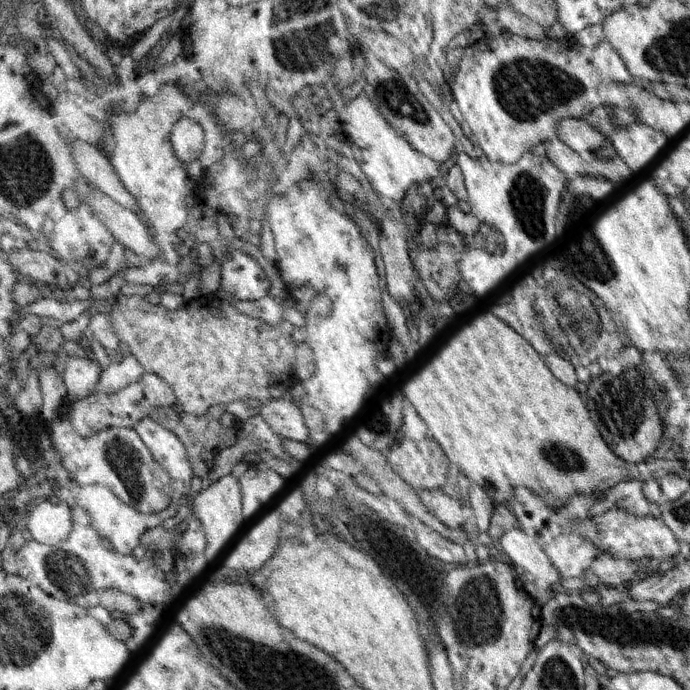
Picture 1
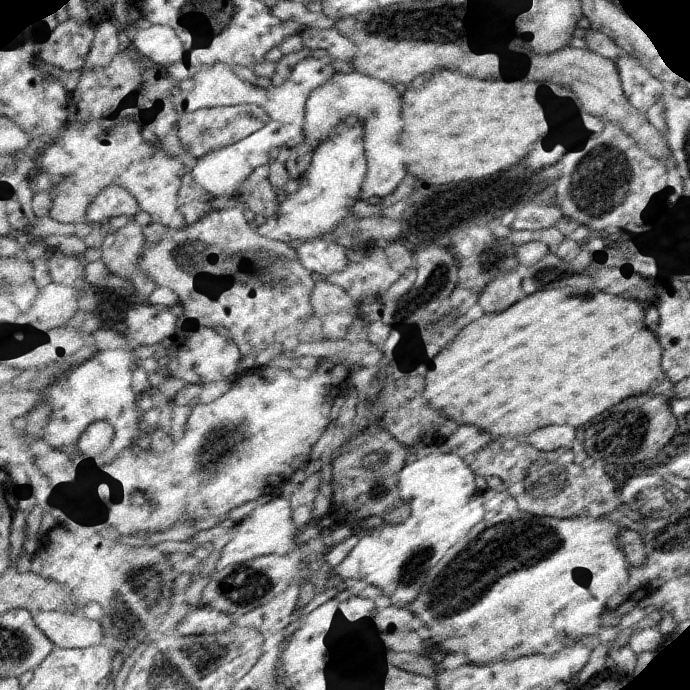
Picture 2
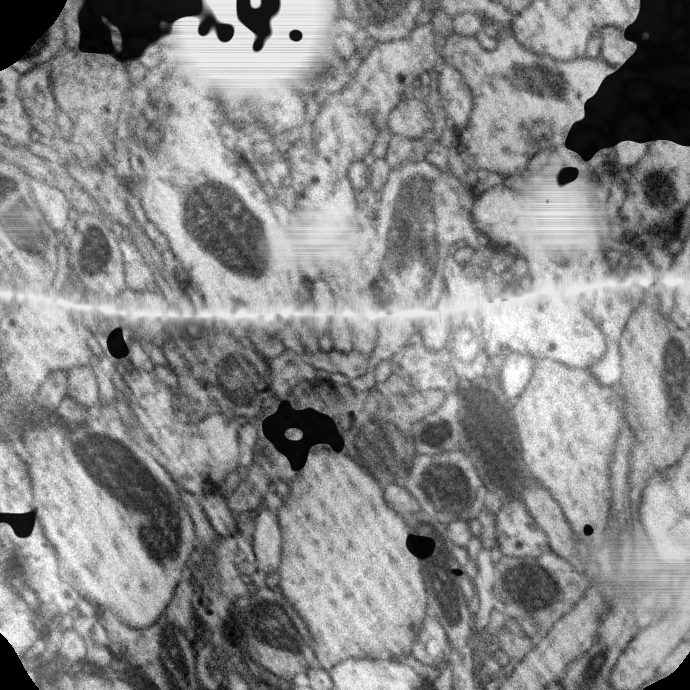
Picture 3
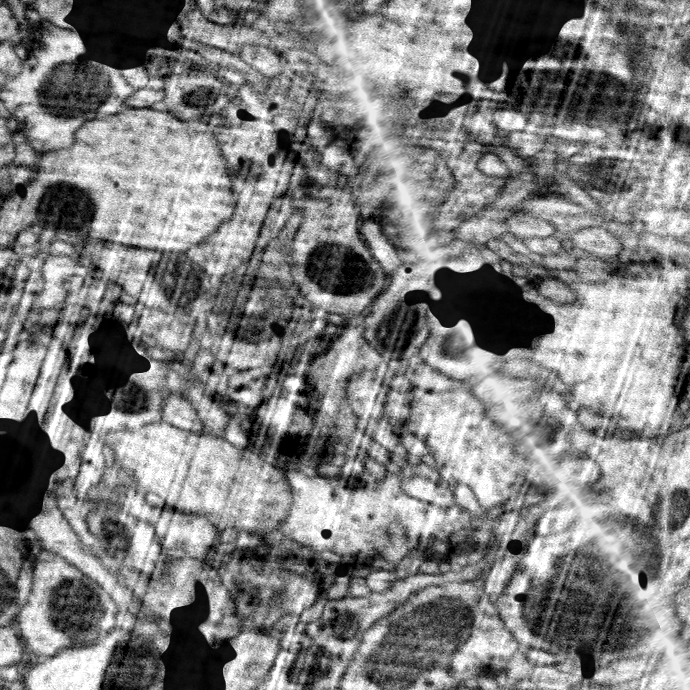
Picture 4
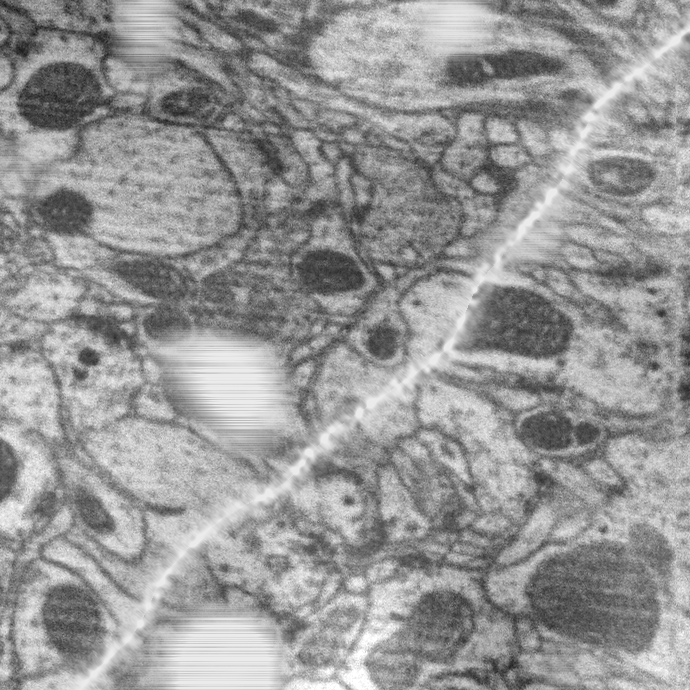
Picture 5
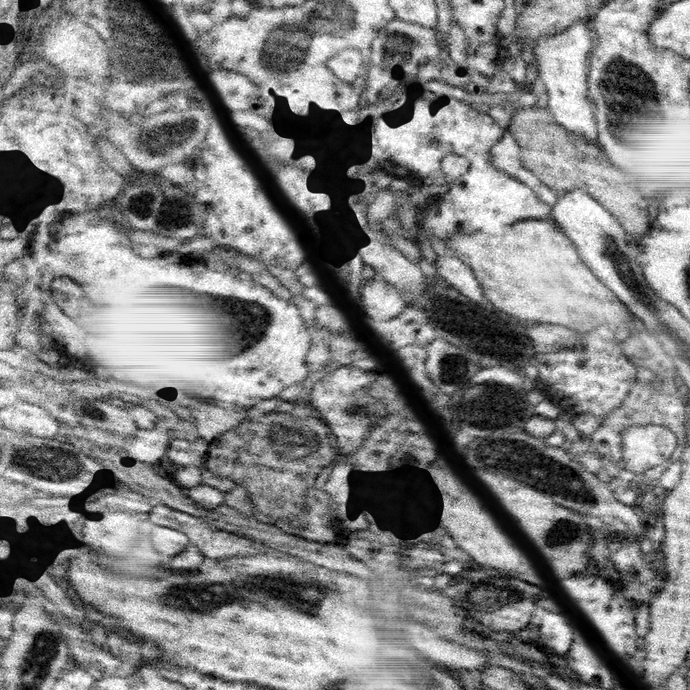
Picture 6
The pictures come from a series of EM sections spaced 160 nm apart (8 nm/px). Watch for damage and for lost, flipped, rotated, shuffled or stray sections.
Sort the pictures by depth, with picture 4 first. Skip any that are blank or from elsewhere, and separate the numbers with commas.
4, 5, 6, 3, 2, 1

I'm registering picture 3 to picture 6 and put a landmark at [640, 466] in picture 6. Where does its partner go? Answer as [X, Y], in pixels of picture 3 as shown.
[504, 630]

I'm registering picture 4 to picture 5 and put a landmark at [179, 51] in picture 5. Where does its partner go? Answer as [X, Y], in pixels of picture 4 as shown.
[188, 50]

